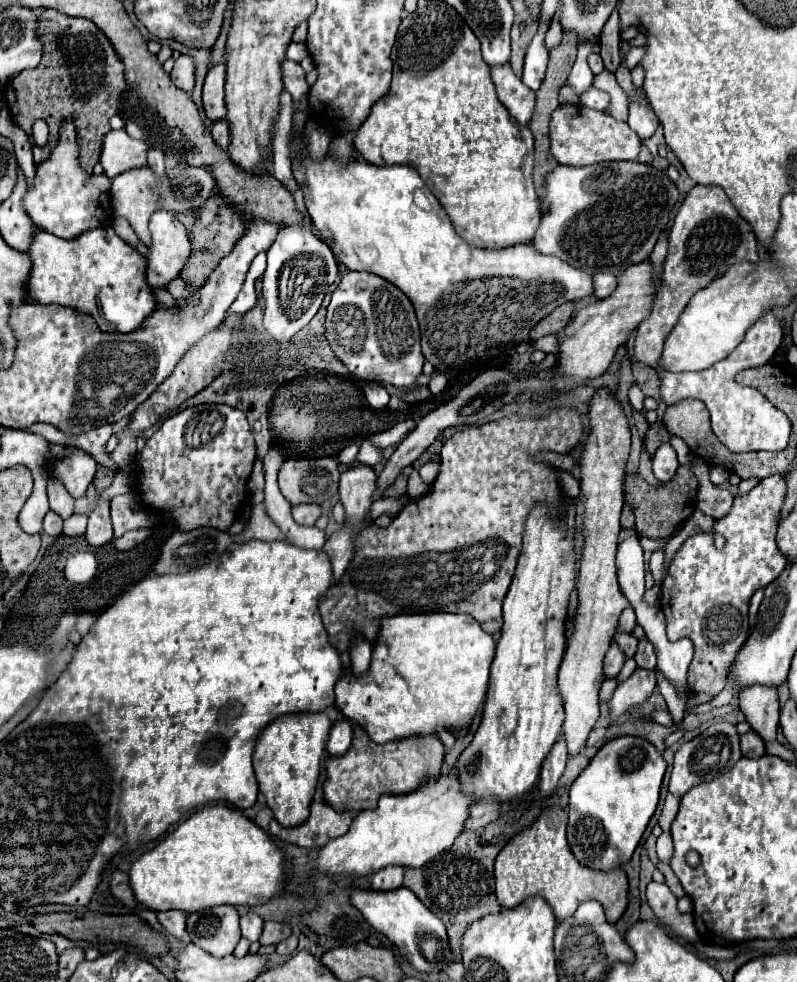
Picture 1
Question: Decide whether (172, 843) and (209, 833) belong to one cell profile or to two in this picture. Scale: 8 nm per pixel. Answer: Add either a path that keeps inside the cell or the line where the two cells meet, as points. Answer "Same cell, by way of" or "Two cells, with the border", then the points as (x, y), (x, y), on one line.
Same cell, by way of (185, 842), (190, 833)

